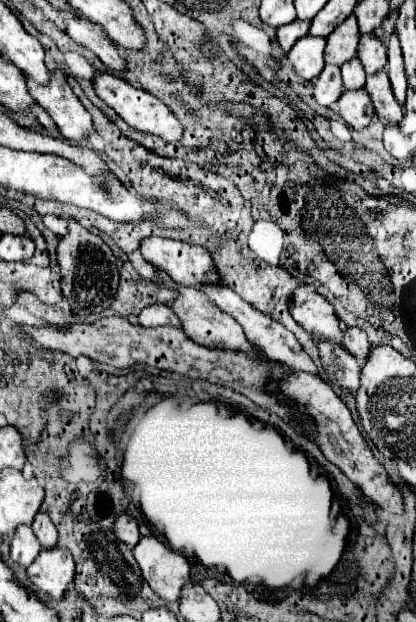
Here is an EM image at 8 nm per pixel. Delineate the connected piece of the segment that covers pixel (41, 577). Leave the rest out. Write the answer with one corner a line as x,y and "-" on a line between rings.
62,547
42,549
28,567
28,577
36,593
50,593
54,599
60,599
74,579
74,559

